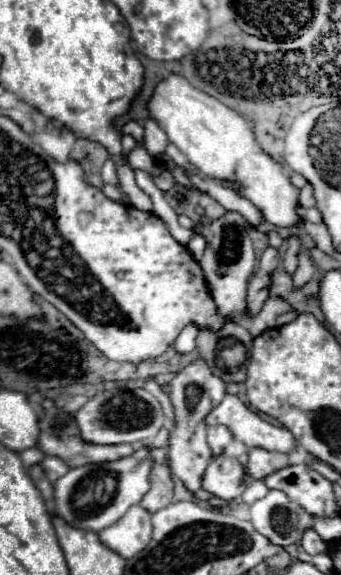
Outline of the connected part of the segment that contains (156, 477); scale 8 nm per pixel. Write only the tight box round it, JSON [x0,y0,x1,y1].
[140,449,174,513]

